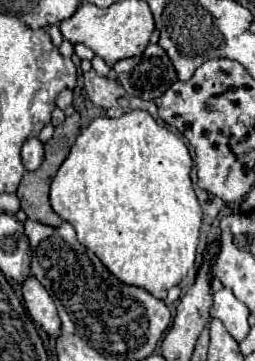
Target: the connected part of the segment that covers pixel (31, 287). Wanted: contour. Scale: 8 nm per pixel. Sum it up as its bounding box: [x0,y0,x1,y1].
[22,276,62,338]

